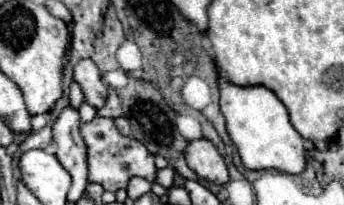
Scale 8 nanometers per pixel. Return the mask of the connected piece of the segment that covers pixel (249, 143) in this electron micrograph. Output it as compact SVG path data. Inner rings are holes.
M218 77L220 111L226 119L226 129L246 169L278 169L284 173L302 173L306 165L306 141L292 127L286 107L264 85L232 85L228 77Z

